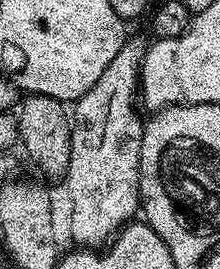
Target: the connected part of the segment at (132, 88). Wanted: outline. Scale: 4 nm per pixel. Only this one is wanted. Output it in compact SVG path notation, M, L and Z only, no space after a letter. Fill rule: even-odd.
M133 36L126 37L115 60L103 68L103 76L99 76L91 89L77 99L71 110L71 160L63 185L69 197L69 232L76 241L74 243L83 248L102 247L138 213L141 205L141 145L145 122L137 115L137 106L141 59L145 57L146 49L146 43Z

